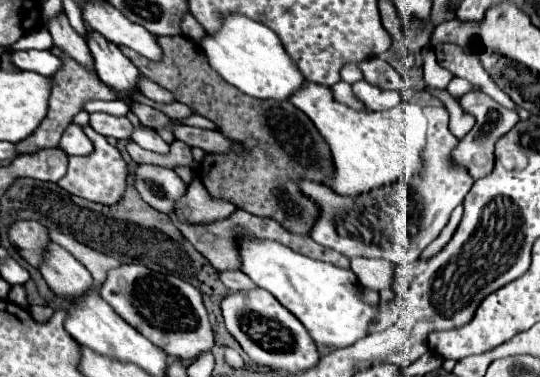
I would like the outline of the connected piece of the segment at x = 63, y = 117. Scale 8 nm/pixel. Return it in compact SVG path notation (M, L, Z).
M52 48L52 52L64 58L64 68L62 68L62 72L58 72L58 76L52 76L54 88L52 88L52 94L50 94L50 110L46 114L46 120L42 122L42 128L38 128L38 132L34 132L34 136L30 136L30 140L22 140L22 144L18 144L18 152L20 154L22 152L34 152L38 148L58 146L64 130L74 120L74 116L84 110L84 104L88 100L116 100L118 98L118 96L114 96L114 92L110 92L110 88L106 88L106 84L102 84L98 80L98 76L94 72L88 72L86 68L82 68L80 64L76 64L62 50Z

